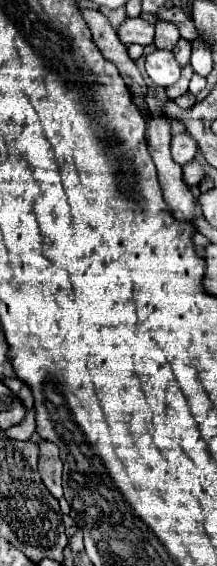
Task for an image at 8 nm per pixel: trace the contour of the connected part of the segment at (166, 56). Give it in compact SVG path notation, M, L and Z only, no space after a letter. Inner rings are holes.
M152 51L146 55L146 73L148 77L162 87L170 87L180 77L180 65L172 51Z

